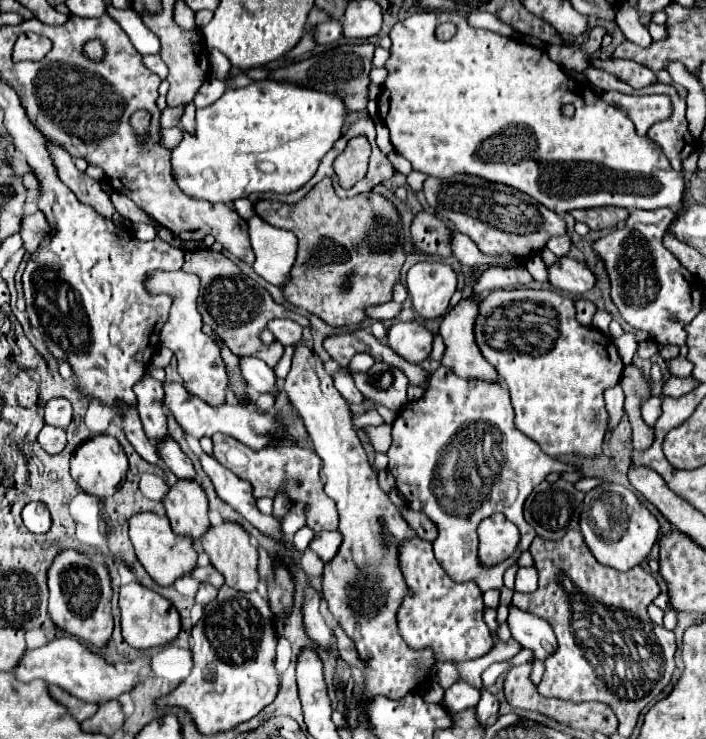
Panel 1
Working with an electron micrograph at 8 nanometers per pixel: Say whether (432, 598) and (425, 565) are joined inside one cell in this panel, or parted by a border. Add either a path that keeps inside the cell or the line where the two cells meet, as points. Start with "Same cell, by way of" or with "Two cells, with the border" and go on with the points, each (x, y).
Same cell, by way of (423, 591), (425, 580)

